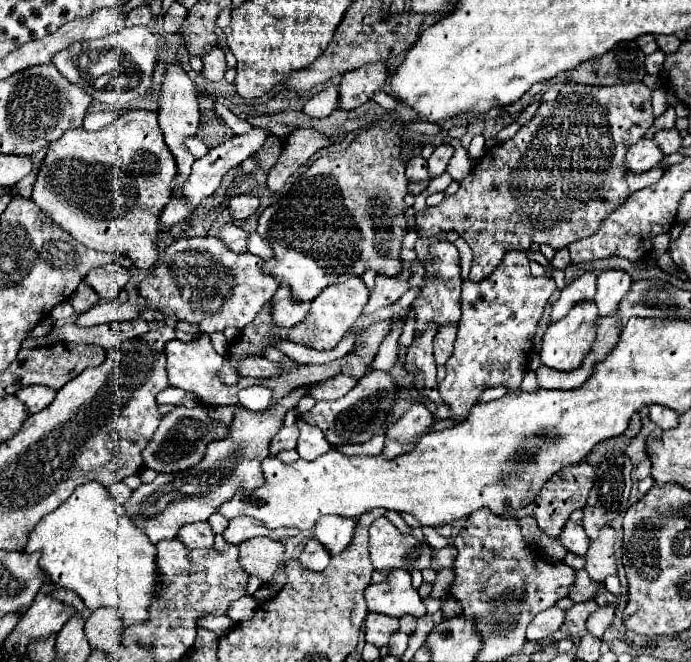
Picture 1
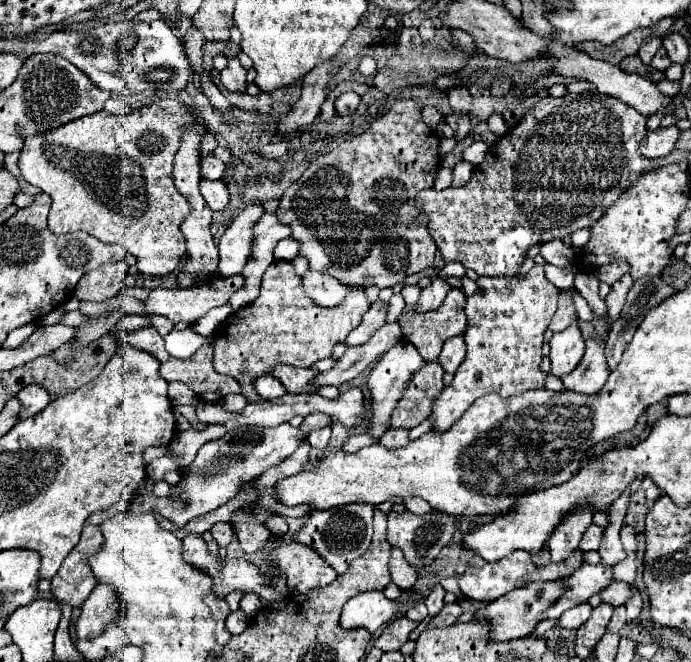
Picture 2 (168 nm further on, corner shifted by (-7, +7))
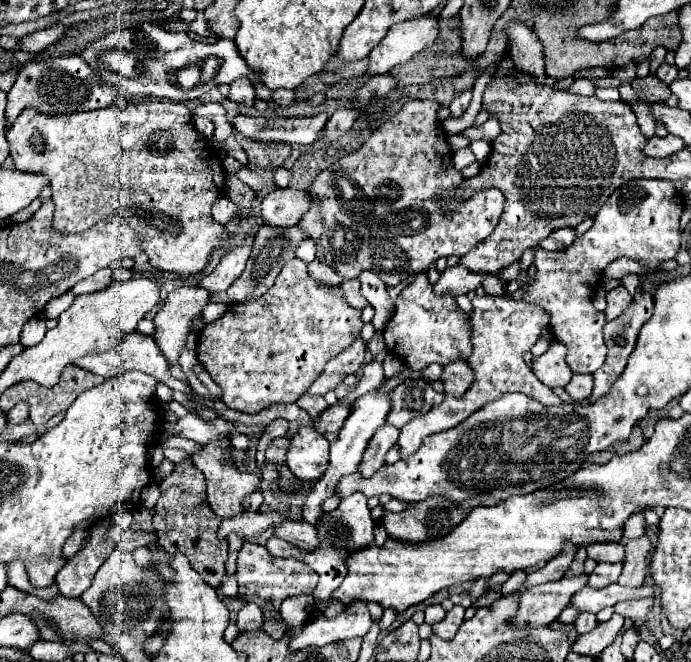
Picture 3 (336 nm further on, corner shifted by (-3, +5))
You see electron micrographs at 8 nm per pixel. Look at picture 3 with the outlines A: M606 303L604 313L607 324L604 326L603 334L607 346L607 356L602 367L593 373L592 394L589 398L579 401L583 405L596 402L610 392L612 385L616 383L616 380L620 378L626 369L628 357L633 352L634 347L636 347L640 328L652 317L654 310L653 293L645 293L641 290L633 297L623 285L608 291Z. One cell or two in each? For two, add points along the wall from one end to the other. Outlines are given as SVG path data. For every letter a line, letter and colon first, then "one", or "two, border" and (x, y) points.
A: two, border (633, 297), (630, 305), (607, 323)

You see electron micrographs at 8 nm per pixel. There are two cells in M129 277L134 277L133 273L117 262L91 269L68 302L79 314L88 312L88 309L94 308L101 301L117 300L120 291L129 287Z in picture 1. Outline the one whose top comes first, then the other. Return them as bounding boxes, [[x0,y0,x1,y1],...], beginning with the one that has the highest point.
[[84,262,134,301],[68,282,102,314]]

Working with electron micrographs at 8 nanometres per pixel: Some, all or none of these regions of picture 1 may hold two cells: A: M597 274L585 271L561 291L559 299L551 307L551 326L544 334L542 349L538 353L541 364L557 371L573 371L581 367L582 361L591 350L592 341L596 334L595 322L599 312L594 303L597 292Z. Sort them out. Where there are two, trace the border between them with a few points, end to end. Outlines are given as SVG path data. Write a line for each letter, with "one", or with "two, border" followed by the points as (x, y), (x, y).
A: two, border (593, 302), (579, 302), (562, 317), (552, 322)

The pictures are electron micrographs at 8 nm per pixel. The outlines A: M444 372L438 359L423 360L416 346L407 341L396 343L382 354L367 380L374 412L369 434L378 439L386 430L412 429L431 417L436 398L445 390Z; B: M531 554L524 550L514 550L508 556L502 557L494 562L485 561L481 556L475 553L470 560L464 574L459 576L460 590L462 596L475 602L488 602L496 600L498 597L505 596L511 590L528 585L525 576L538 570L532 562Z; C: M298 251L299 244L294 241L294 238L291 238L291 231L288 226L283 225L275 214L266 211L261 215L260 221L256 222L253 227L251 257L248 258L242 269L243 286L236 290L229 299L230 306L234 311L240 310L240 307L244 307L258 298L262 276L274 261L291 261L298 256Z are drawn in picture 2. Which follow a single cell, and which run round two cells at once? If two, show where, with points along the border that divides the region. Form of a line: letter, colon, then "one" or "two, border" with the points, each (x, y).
A: two, border (424, 360), (422, 365), (406, 383), (395, 406), (391, 410), (388, 423), (389, 428)
B: one
C: two, border (290, 237), (281, 239), (275, 245), (272, 250), (275, 260)

